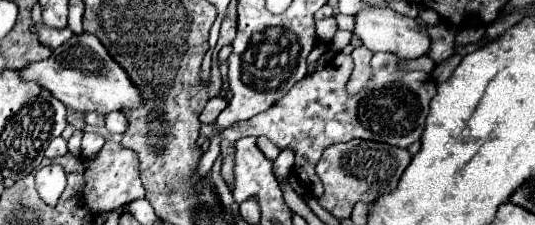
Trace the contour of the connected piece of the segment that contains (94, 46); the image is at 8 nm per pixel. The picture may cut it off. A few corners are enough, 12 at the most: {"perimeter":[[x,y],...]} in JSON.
{"perimeter":[[73,35],[21,69],[73,111],[139,107],[95,35]]}

